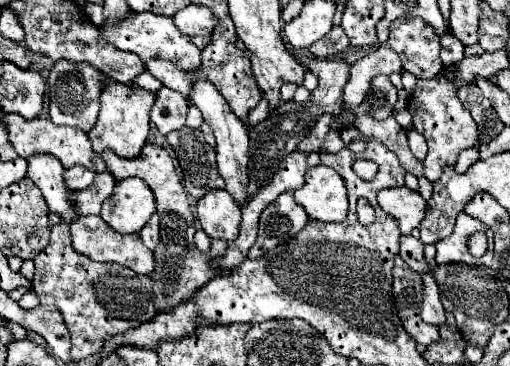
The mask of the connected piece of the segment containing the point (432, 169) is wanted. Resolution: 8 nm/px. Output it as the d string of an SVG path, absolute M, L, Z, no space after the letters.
M443 74L431 80L417 80L417 86L413 94L409 96L407 110L413 116L413 128L425 136L427 146L429 146L429 154L423 162L425 166L423 174L429 182L435 182L443 174L445 166L453 166L461 150L473 148L477 144L477 138L479 138L477 124L471 118L469 110L465 110L461 100L457 98L455 84L451 84Z

